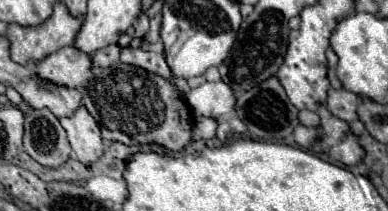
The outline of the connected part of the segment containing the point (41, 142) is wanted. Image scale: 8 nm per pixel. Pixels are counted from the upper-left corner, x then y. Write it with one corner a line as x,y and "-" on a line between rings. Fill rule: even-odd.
48,109
28,111
24,121
24,151
50,169
58,169
70,159
66,133

